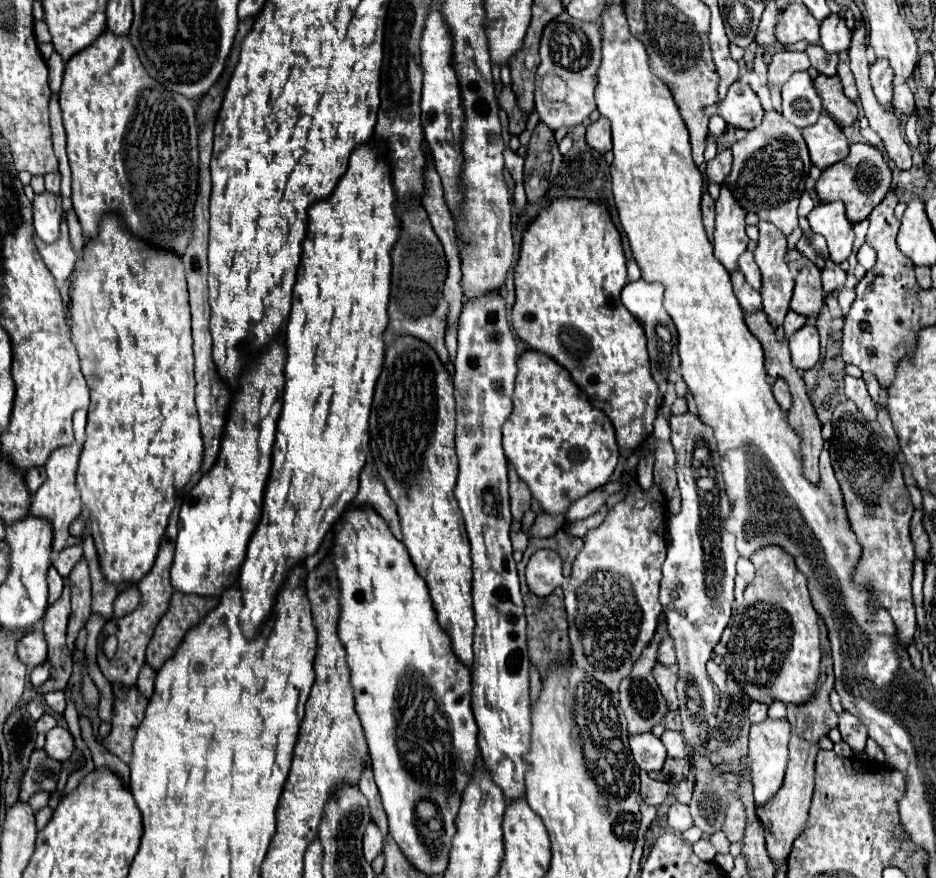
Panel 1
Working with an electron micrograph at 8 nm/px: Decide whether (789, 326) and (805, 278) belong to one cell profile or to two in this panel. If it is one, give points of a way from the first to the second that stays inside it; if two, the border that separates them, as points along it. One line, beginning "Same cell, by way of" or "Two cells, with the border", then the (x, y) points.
Two cells, with the border (790, 310), (799, 313), (801, 316), (806, 317), (808, 323)

